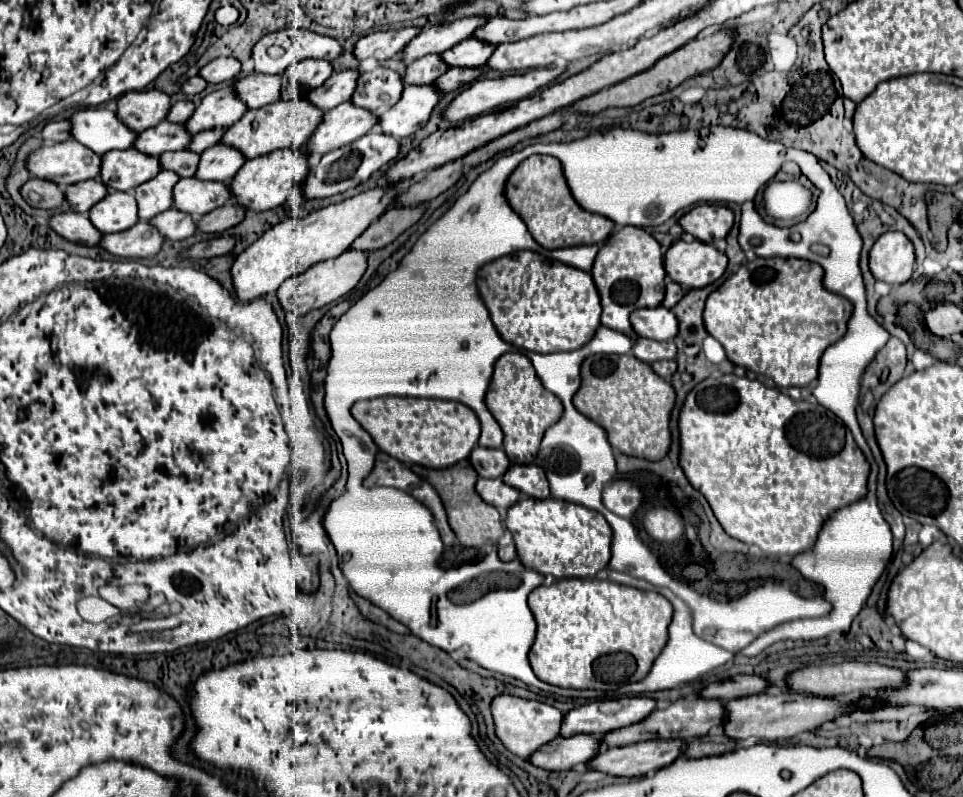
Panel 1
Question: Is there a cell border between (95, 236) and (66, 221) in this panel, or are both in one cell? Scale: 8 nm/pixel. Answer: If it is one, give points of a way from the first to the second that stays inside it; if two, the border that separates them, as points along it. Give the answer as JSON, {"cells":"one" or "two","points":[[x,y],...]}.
{"cells":"one","points":[[81,224]]}

